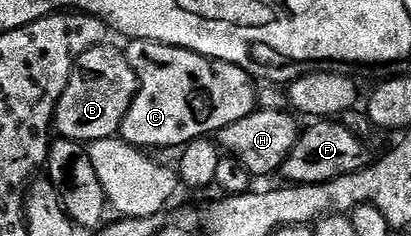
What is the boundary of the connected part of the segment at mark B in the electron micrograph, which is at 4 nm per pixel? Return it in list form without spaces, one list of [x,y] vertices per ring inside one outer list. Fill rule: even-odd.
[[[109,45],[88,49],[82,54],[80,70],[71,75],[60,97],[53,126],[61,138],[83,145],[117,136],[137,92],[138,78],[121,50]]]

